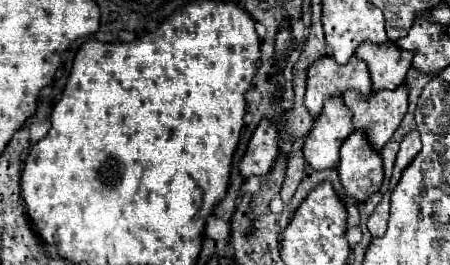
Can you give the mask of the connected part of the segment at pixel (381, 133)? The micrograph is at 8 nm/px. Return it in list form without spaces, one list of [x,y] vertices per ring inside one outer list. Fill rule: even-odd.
[[[401,84],[395,90],[371,92],[371,96],[359,96],[359,92],[345,92],[343,100],[353,110],[353,124],[357,130],[367,130],[367,138],[373,148],[381,150],[393,132],[399,128],[407,112],[409,88]]]

